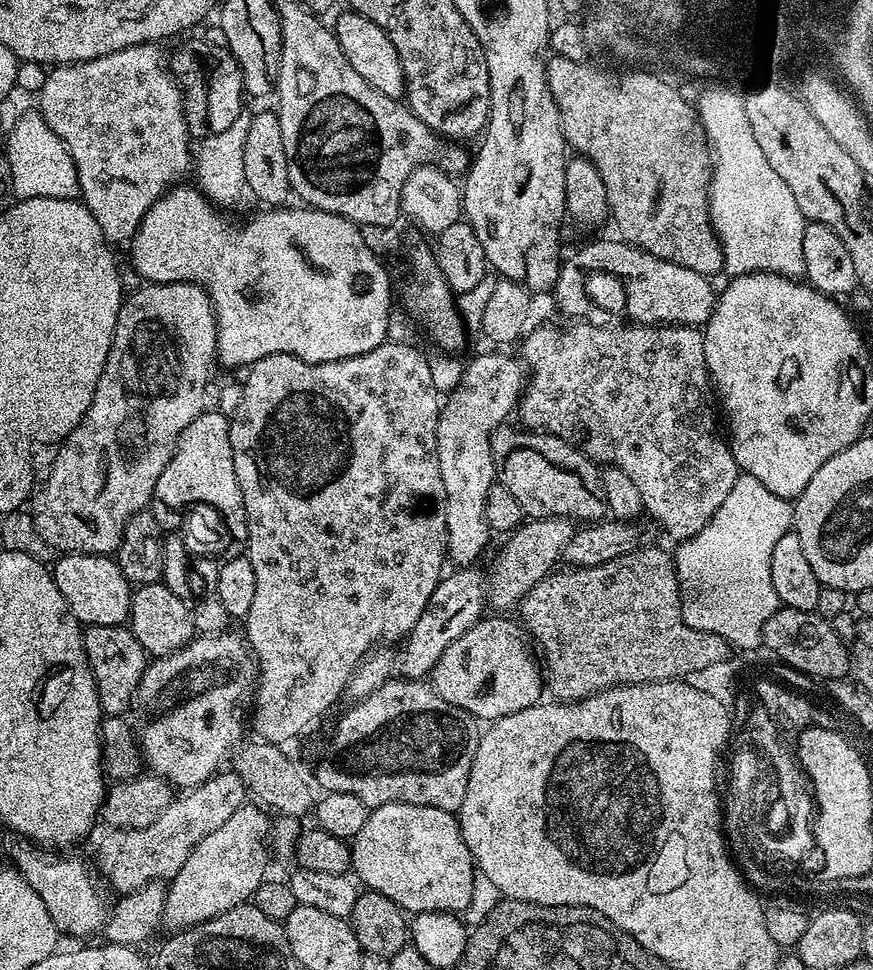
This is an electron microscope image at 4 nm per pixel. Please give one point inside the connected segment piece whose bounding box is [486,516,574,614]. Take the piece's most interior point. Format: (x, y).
(532, 550)

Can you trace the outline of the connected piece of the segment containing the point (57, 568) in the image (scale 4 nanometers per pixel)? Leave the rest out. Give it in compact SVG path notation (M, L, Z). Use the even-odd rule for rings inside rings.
M69 552L61 555L51 565L50 571L58 590L62 590L62 598L66 598L74 618L81 625L114 626L124 624L129 619L134 588L111 555L95 556Z

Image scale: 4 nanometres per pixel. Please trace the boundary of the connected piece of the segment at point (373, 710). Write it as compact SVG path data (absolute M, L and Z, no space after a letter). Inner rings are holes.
M393 678L387 680L374 694L366 698L355 701L340 716L340 721L336 724L336 729L332 732L332 737L328 740L328 745L324 748L324 753L316 760L316 780L321 784L324 792L341 792L342 794L354 794L354 798L362 798L362 802L369 810L382 806L383 804L417 804L418 806L434 806L438 810L446 810L453 814L459 813L462 806L462 798L466 796L466 782L470 776L470 766L476 753L477 733L472 733L473 717L469 716L458 706L450 706L446 698L442 698L432 689L431 683L424 680L405 680L403 678Z

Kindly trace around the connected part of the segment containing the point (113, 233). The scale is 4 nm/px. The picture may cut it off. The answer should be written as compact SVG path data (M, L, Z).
M159 43L135 44L129 48L124 48L120 52L112 52L108 56L103 56L97 60L85 60L78 64L69 64L67 66L56 66L45 75L44 84L40 87L38 99L38 111L43 116L44 121L50 126L50 130L54 130L54 134L58 134L58 138L62 138L62 142L68 147L70 158L74 158L74 166L78 174L78 182L80 183L80 196L82 202L94 214L94 218L98 222L98 226L102 226L102 234L110 242L116 240L131 241L132 235L140 229L142 218L146 214L146 210L150 210L150 206L154 206L154 202L160 199L165 192L169 191L173 186L179 185L180 180L194 164L194 148L190 143L188 134L188 123L184 117L184 92L172 92L172 84L174 85L174 73L170 67L169 57L164 57L164 52Z

